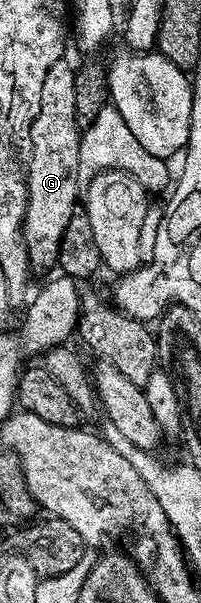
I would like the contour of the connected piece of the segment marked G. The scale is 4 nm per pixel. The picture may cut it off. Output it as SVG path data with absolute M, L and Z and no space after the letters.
M60 60L45 72L45 80L41 84L41 108L37 108L37 120L33 120L33 148L31 149L31 159L29 160L29 172L27 173L27 207L25 208L25 220L23 221L23 243L29 252L29 260L36 271L47 270L50 266L54 267L59 260L59 249L61 248L61 236L65 236L65 228L69 225L69 220L77 212L75 201L81 198L81 175L79 173L79 139L81 137L81 128L77 124L77 92L75 91L75 71L74 65L70 66L67 60Z

